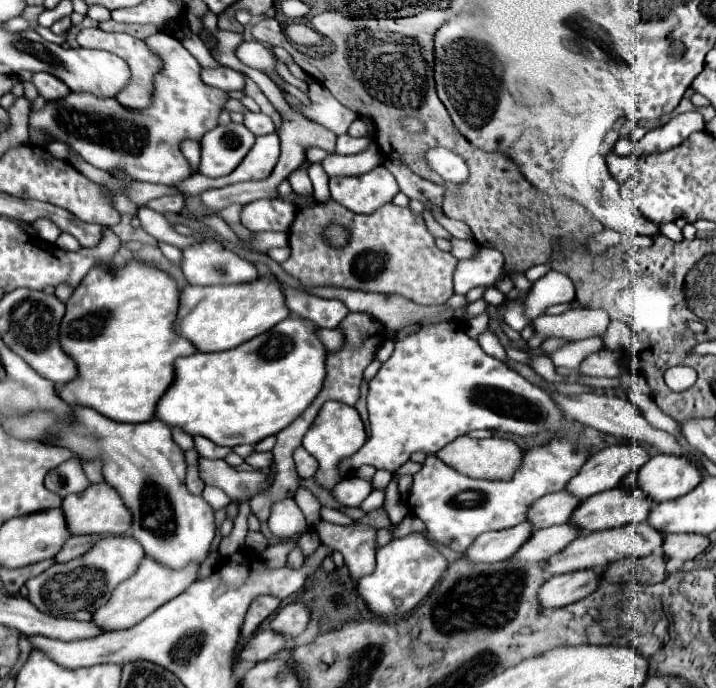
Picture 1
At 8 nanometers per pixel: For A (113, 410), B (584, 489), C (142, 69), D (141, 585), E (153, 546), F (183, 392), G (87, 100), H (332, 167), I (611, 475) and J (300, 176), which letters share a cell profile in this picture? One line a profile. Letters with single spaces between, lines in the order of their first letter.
A
B I
C
D
E
F
G
H
J

